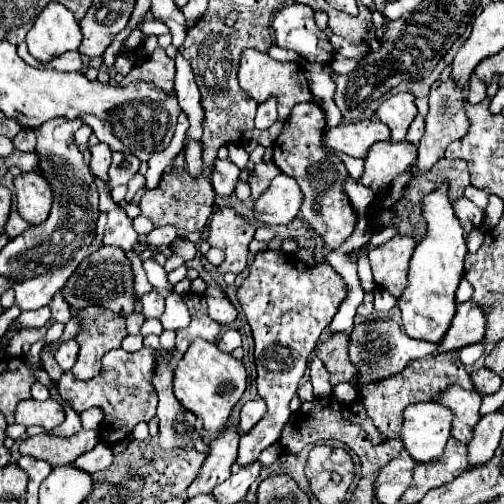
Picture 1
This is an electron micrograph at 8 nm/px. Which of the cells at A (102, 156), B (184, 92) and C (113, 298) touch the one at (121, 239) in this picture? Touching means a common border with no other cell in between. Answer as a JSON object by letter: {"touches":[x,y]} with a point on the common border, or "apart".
{"A":{"touches":[103,186]},"B":"apart","C":{"touches":[113,245]}}

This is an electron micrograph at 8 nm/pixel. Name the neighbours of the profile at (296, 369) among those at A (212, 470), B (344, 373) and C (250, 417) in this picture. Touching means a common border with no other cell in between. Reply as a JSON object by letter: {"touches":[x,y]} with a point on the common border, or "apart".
{"A":{"touches":[237,448]},"B":{"touches":[315,345]},"C":{"touches":[260,418]}}

